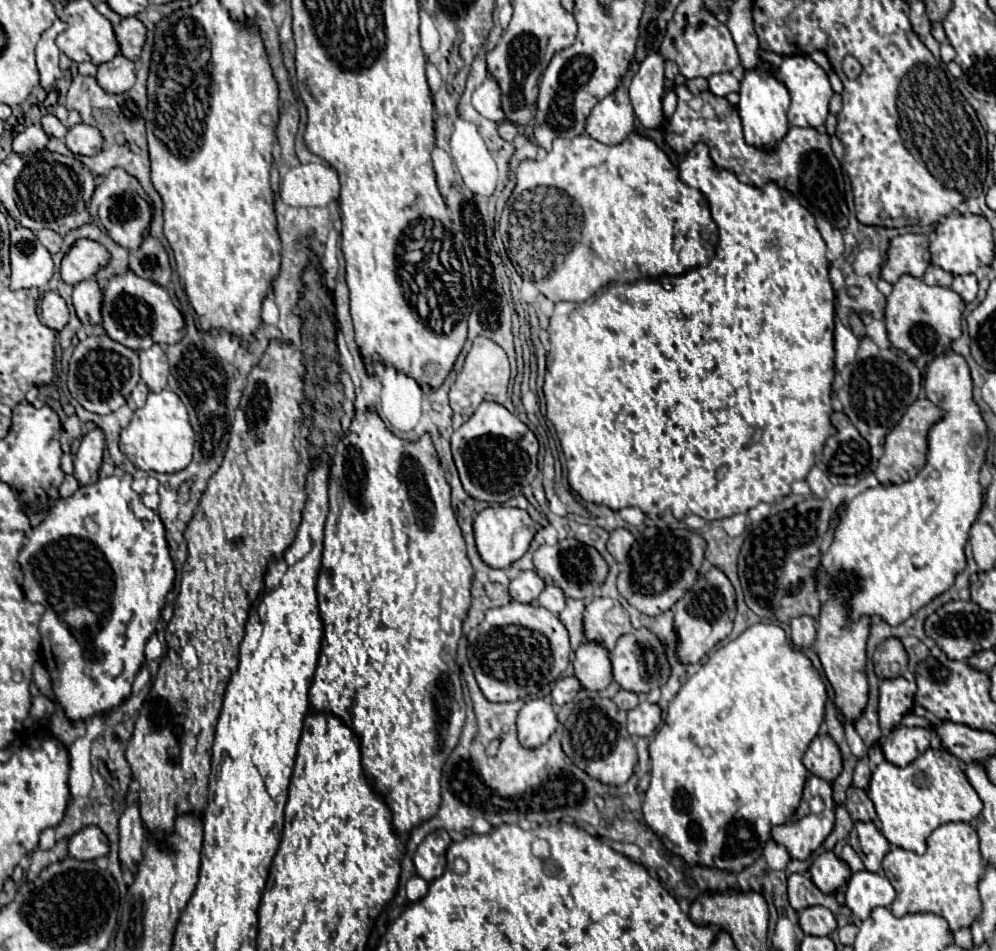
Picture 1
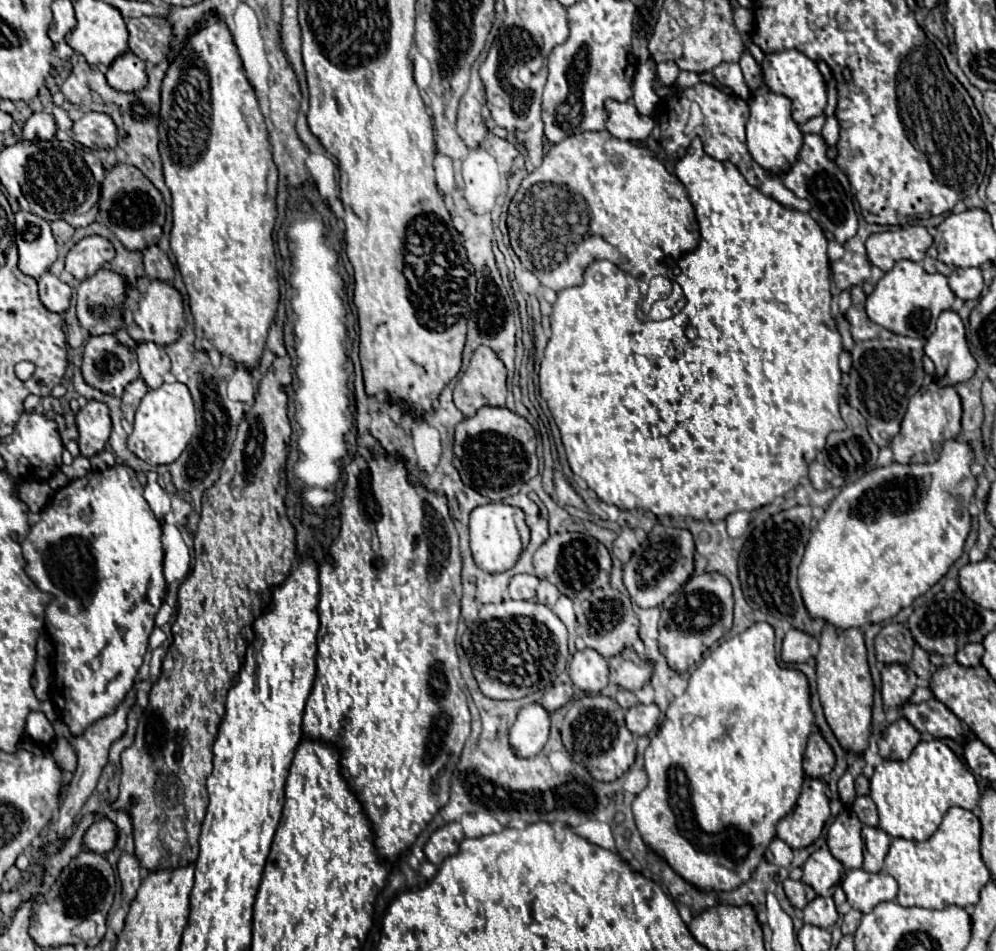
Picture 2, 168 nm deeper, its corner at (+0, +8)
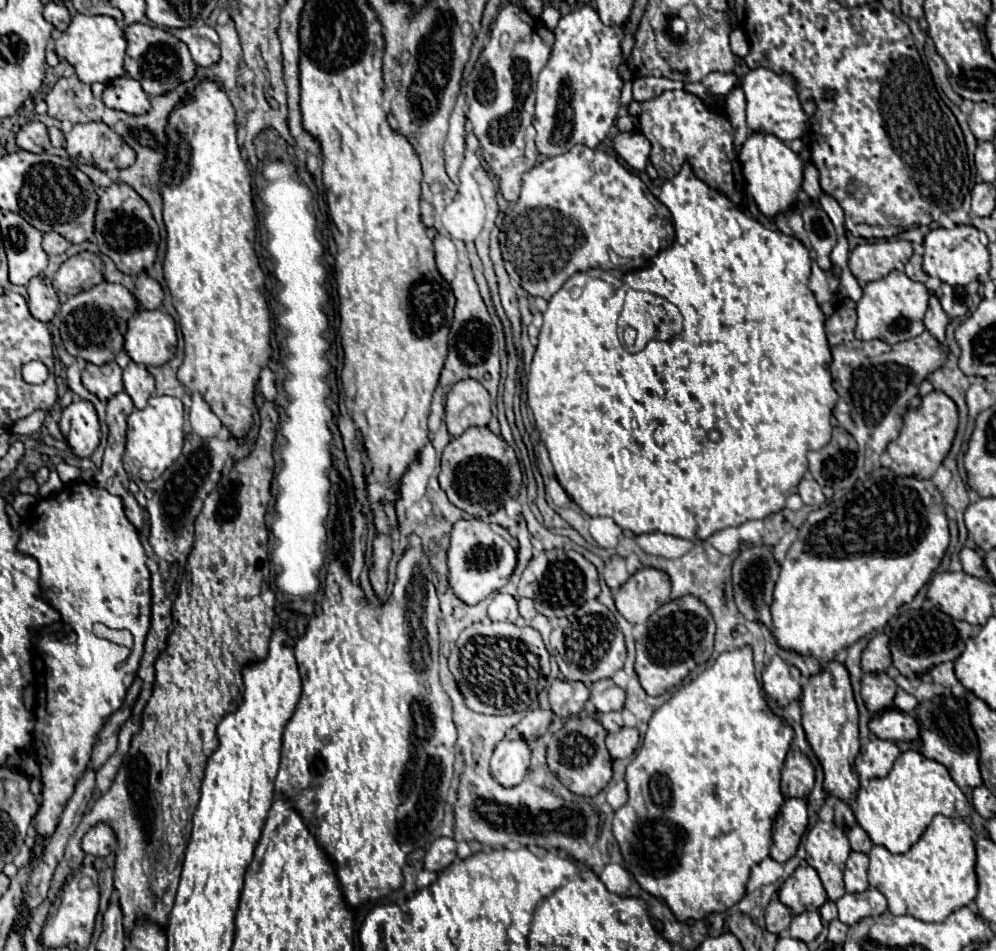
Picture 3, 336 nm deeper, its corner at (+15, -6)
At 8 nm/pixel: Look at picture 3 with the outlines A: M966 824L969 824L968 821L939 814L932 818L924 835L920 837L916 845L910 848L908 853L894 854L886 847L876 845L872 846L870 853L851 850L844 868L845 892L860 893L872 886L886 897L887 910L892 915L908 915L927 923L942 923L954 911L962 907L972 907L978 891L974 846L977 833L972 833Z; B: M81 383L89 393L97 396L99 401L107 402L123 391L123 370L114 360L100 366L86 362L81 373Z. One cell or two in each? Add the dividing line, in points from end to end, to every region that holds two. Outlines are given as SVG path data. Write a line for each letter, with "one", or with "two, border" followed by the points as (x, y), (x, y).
A: two, border (867, 853), (868, 866), (866, 878), (869, 885)
B: one

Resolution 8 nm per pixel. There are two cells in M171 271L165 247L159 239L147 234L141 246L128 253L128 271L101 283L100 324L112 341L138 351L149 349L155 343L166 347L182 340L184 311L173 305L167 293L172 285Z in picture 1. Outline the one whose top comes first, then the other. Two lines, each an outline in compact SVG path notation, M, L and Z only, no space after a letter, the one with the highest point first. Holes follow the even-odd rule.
M147 234L141 246L128 253L128 270L135 273L135 276L155 281L164 288L172 285L169 255L161 241L153 235Z
M128 270L101 283L100 289L100 324L112 341L118 341L121 345L138 351L149 349L155 343L164 347L174 345L184 337L184 311L179 311L173 305L167 293L169 287L164 288L155 281L135 276L135 273Z

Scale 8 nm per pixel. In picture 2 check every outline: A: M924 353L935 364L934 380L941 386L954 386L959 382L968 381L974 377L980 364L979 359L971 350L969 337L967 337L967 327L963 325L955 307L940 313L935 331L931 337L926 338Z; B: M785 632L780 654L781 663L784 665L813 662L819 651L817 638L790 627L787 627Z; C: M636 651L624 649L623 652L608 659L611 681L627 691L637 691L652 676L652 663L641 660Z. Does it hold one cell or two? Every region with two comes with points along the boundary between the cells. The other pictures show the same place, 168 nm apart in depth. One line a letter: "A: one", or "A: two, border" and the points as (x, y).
A: one
B: one
C: one

